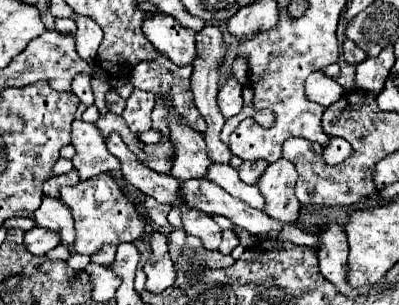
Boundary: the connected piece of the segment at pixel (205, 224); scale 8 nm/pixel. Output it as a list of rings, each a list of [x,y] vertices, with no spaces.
[[[180,208],[182,212],[182,226],[188,234],[198,236],[204,244],[204,248],[208,250],[216,250],[220,246],[220,226],[208,216],[202,214],[198,210],[190,210],[190,208]]]

